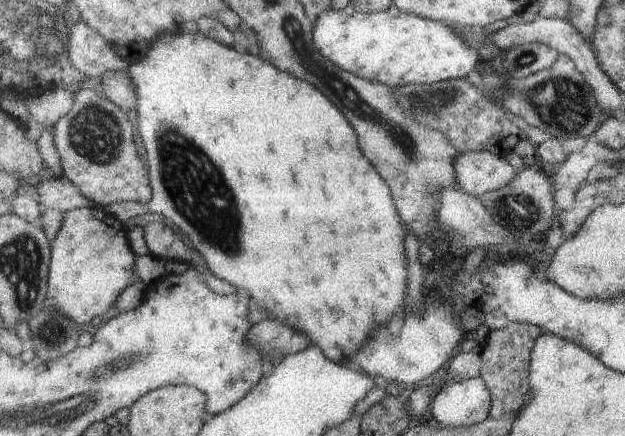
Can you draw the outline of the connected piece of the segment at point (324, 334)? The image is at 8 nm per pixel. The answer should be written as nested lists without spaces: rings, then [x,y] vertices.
[[[200,30],[195,34],[160,34],[140,61],[129,64],[128,72],[137,93],[137,108],[132,118],[138,126],[147,152],[149,180],[153,189],[153,200],[147,205],[149,211],[161,214],[179,232],[188,235],[212,274],[232,284],[238,292],[252,296],[269,313],[270,318],[292,324],[294,328],[306,332],[312,338],[312,344],[319,347],[333,362],[352,362],[352,354],[366,342],[368,332],[378,324],[390,322],[396,316],[396,310],[404,304],[408,266],[402,232],[404,222],[399,216],[391,188],[363,154],[355,128],[343,112],[310,82],[282,71],[270,60],[258,58],[256,53],[238,54],[233,47],[206,38]]]

